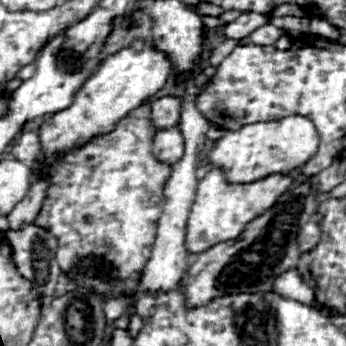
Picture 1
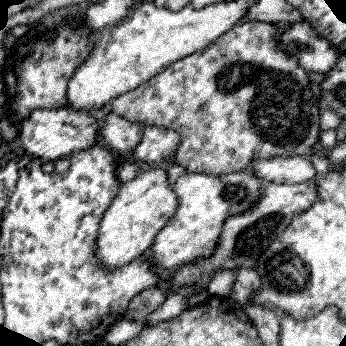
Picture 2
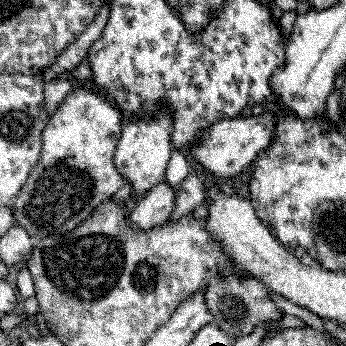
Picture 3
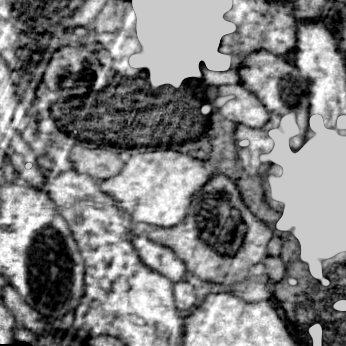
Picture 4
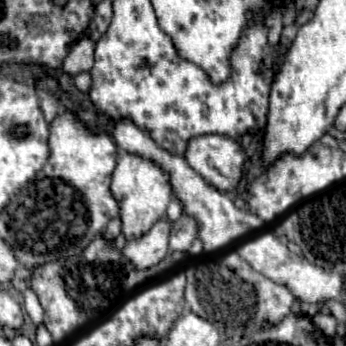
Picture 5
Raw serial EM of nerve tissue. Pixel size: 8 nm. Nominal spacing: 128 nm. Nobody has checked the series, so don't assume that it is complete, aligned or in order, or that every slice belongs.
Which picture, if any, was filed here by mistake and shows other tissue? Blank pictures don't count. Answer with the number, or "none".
4

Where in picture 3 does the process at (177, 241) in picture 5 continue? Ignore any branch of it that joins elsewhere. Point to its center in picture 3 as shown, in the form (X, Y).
(191, 195)

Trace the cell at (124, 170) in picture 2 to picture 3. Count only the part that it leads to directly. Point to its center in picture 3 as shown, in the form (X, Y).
(178, 170)

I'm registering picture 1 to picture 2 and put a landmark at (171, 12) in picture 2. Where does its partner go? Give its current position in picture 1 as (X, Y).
(34, 148)

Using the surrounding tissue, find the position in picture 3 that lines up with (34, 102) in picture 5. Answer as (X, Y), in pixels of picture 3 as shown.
(31, 96)

